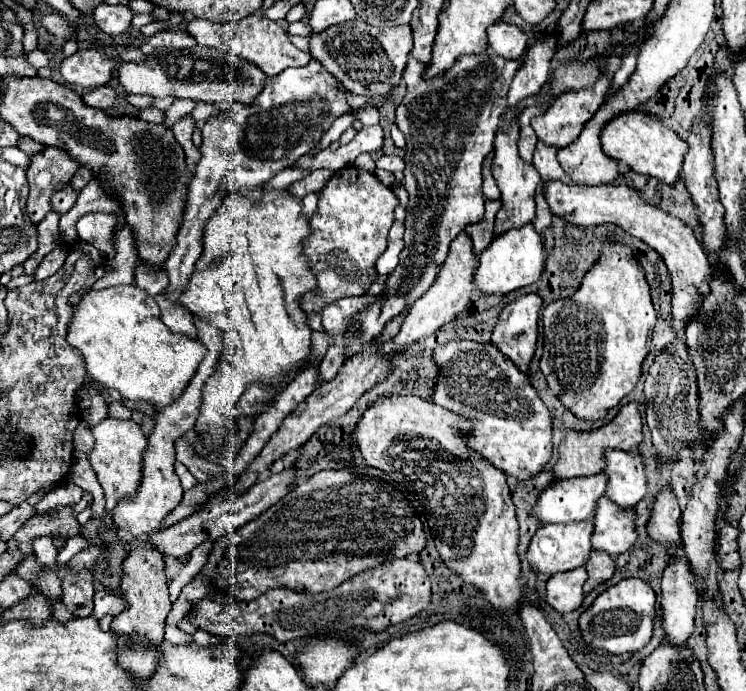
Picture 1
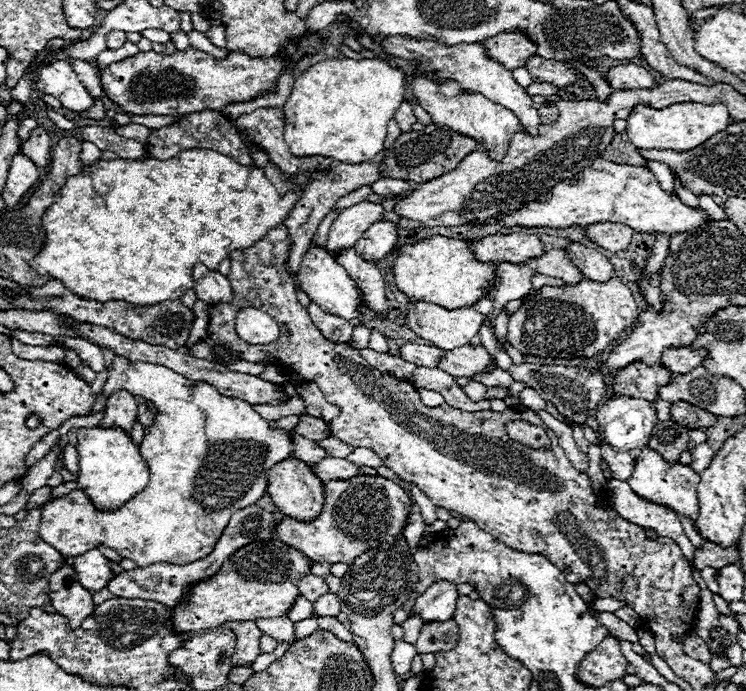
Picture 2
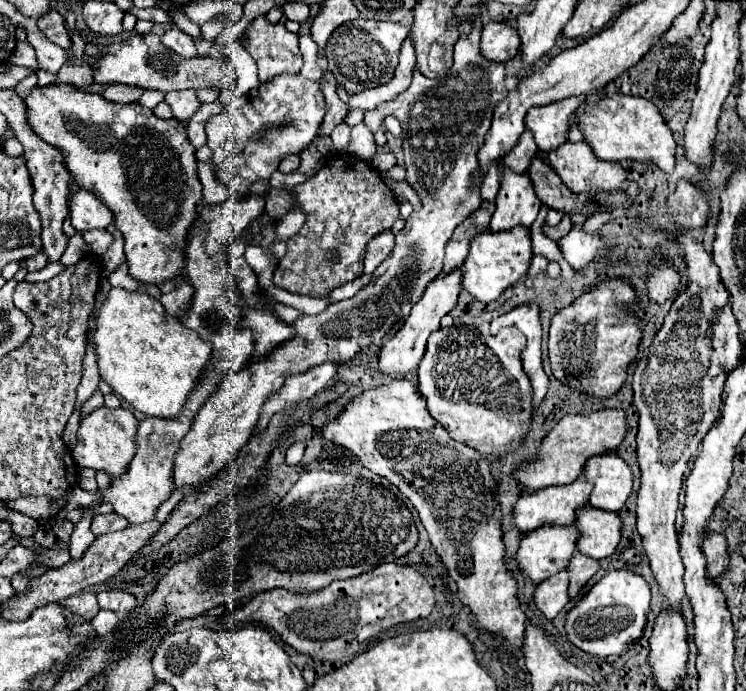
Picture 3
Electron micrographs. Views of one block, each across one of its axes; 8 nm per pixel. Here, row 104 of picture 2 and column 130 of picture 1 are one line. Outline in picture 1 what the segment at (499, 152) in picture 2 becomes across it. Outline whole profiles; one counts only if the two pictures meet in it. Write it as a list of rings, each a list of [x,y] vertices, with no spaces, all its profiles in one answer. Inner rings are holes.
[[[104,418],[98,426],[92,428],[92,434],[96,438],[96,448],[92,454],[88,454],[92,468],[98,476],[100,486],[104,488],[104,498],[106,498],[106,512],[104,516],[100,516],[98,520],[88,520],[86,526],[82,528],[82,536],[90,542],[90,544],[102,544],[102,538],[98,536],[98,530],[108,526],[116,526],[112,520],[112,510],[120,500],[130,500],[136,496],[140,482],[142,482],[142,460],[144,460],[144,452],[148,446],[148,438],[142,434],[140,426],[134,420],[116,420],[116,418]]]

